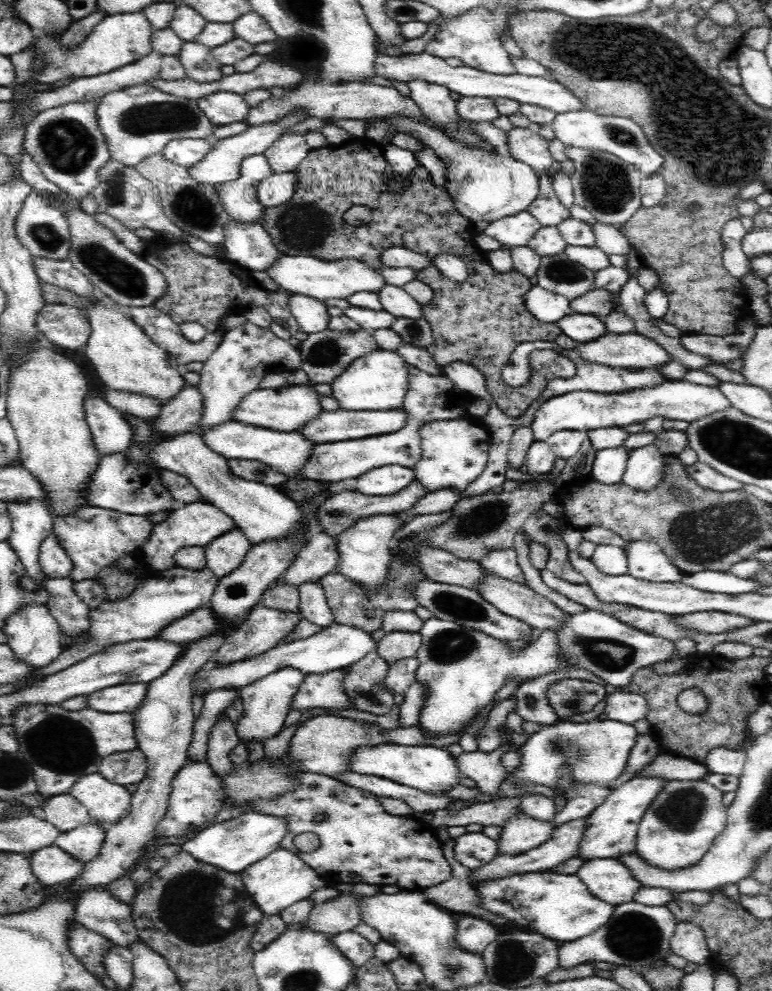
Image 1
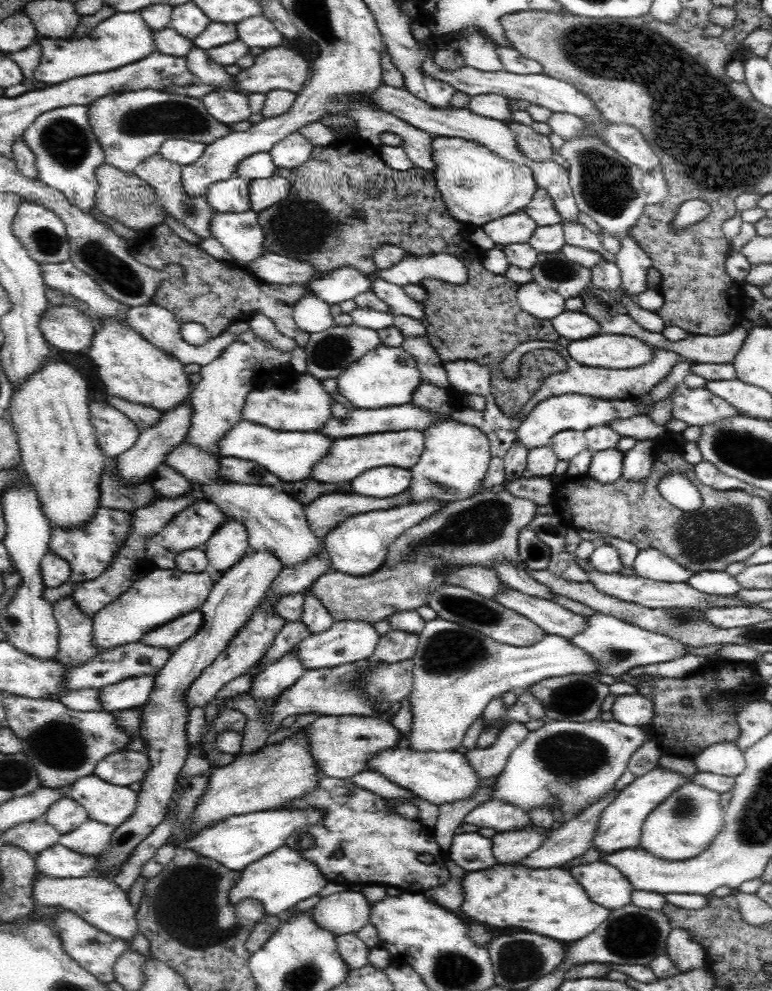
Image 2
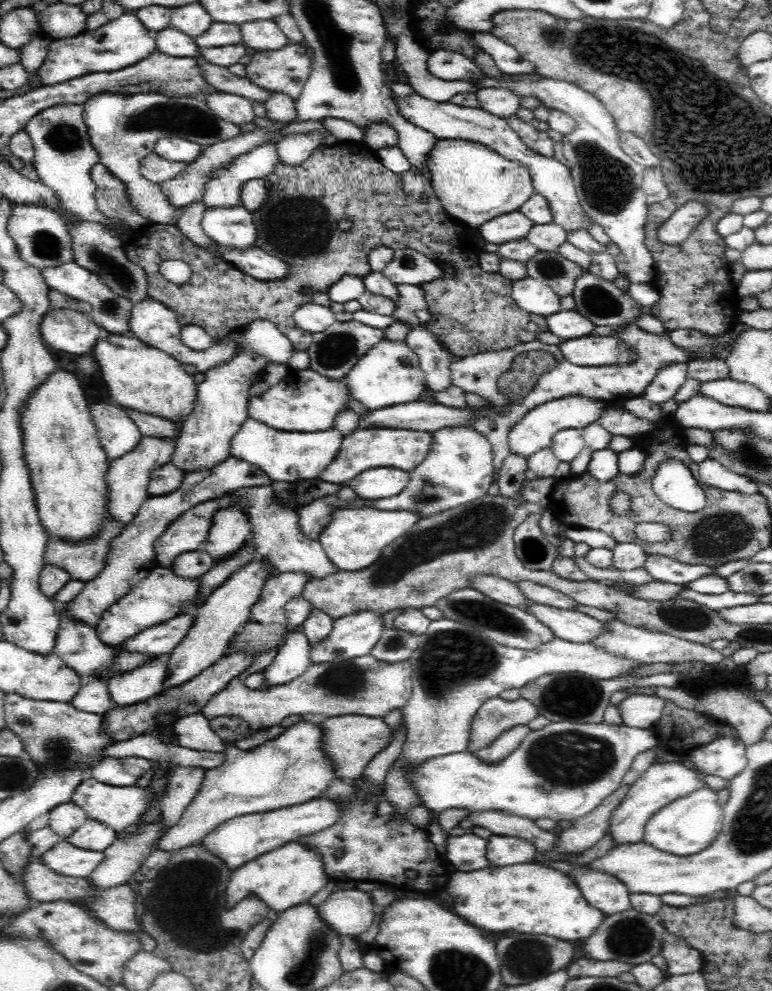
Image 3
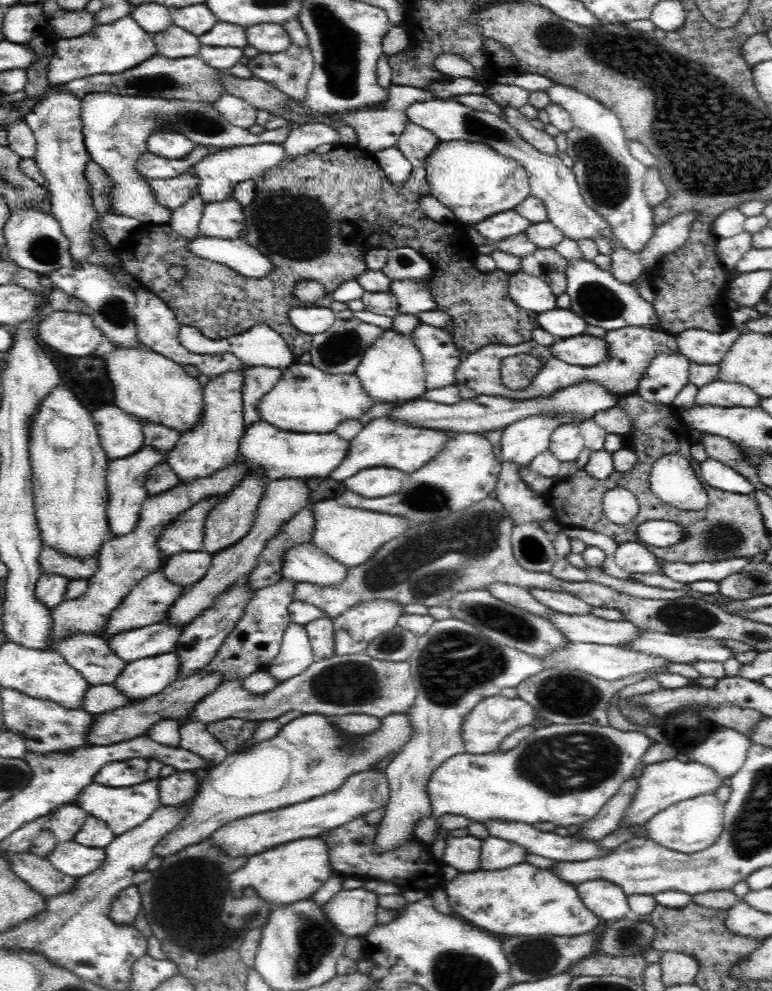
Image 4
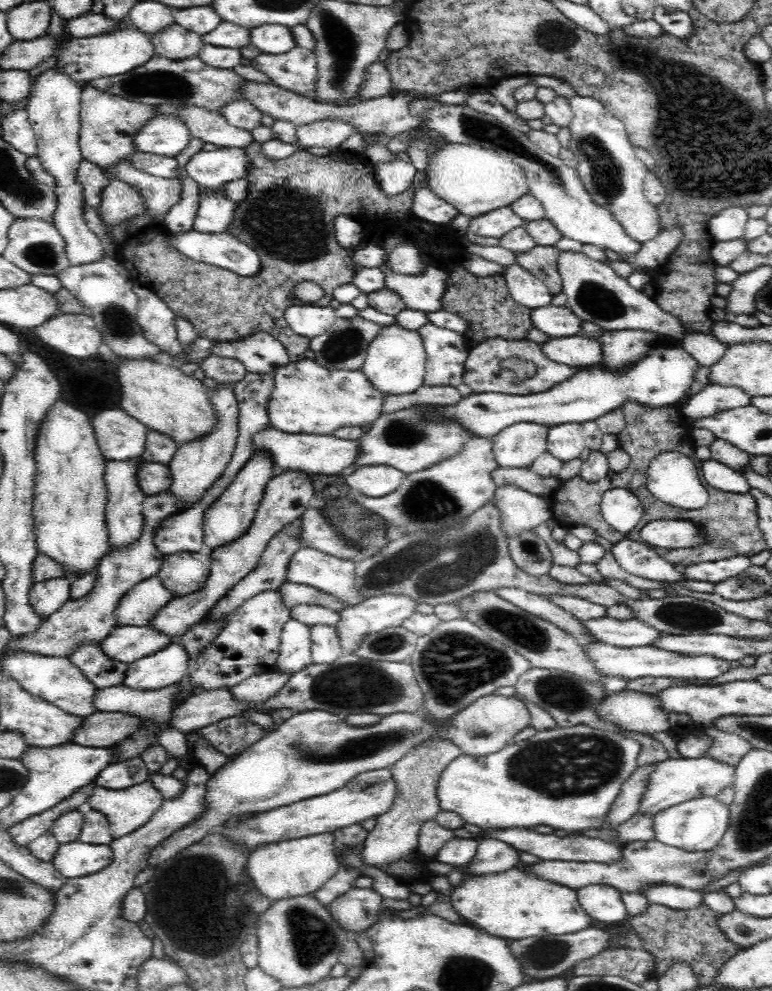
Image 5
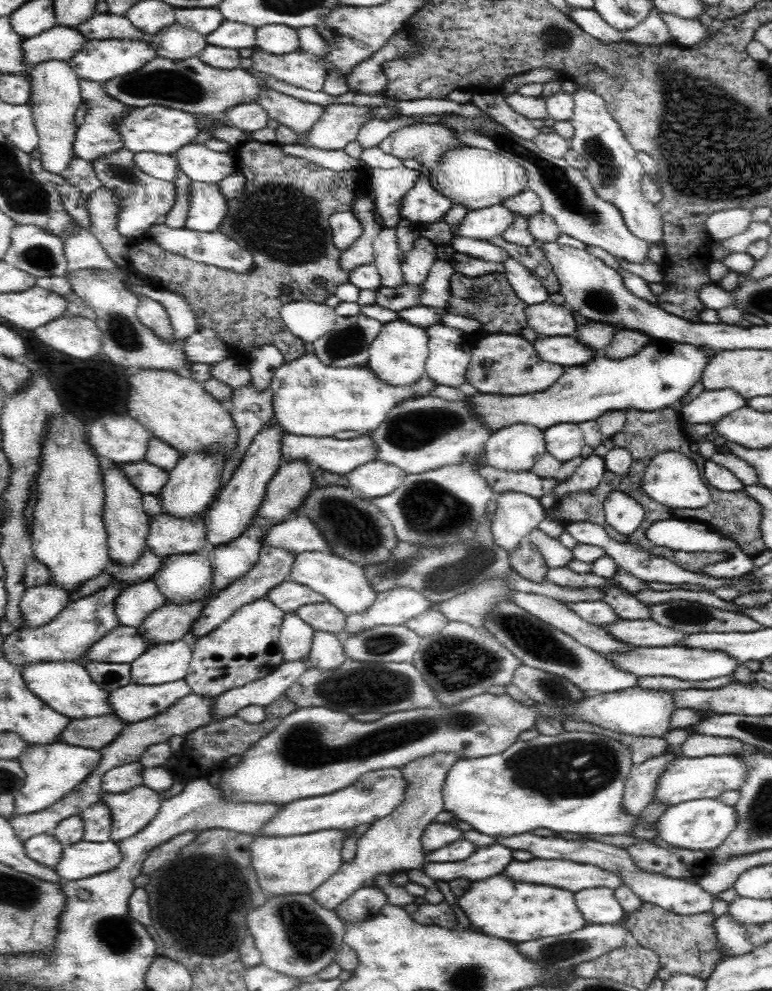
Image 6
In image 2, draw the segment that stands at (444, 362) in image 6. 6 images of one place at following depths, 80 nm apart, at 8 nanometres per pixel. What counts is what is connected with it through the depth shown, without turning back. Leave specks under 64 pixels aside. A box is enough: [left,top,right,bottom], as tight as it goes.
[401,335,450,390]

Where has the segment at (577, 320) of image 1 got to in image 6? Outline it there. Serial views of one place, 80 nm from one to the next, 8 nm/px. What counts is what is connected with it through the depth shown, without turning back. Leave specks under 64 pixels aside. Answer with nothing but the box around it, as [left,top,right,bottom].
[525,302,577,337]

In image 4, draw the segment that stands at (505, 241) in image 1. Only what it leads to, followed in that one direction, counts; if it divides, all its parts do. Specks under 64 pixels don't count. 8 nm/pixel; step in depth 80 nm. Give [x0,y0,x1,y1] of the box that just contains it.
[472,209,530,245]

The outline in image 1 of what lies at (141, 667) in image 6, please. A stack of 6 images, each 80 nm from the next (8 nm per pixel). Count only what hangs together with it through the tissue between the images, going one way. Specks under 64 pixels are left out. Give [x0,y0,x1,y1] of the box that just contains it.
[87,682,148,714]

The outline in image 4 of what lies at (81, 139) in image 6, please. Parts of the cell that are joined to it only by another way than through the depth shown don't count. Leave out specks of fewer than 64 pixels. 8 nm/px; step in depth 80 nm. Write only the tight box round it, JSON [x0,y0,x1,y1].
[81,92,288,225]

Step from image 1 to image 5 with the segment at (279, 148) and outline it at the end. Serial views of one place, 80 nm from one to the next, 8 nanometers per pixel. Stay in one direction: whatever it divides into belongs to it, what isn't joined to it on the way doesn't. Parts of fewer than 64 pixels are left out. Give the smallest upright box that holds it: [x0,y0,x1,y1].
[297,118,356,150]

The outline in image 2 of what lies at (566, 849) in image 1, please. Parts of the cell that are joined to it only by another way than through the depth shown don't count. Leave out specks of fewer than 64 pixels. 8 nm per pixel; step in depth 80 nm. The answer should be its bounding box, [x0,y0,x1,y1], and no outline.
[520,790,622,868]

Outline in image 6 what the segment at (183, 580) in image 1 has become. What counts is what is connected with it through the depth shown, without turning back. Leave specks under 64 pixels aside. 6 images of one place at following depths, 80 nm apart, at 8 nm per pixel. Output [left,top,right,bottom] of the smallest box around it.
[113,579,164,627]

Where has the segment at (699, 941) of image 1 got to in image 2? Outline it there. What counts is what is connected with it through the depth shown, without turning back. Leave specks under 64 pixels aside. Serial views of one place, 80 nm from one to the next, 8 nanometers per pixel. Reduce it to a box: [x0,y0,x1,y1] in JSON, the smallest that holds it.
[666,929,706,973]

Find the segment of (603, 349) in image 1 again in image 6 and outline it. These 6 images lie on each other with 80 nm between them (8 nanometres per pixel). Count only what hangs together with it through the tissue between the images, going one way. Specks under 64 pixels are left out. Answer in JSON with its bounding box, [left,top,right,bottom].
[532,336,596,367]

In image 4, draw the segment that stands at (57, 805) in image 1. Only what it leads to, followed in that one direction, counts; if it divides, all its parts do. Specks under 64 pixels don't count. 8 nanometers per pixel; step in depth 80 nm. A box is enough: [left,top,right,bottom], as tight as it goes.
[48,804,86,843]

